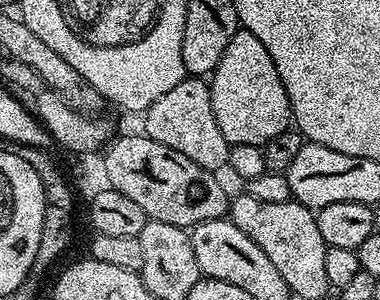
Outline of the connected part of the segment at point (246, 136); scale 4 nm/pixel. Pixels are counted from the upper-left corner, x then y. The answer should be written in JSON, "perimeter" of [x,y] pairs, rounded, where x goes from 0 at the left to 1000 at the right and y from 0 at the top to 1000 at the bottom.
{"perimeter":[[[626,100],[595,167],[584,167],[584,197],[568,230],[553,243],[553,340],[563,353],[563,393],[574,403],[574,433],[595,460],[603,487],[616,480],[682,480],[692,487],[721,447],[761,437],[768,400],[768,357],[721,233],[721,193],[700,180],[700,143],[682,117]]]}

